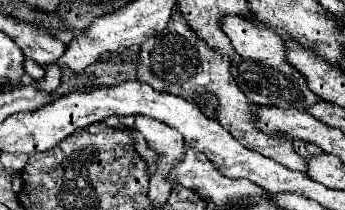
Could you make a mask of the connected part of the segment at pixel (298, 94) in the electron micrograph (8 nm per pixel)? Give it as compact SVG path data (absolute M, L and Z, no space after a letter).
M224 16L220 20L220 28L224 34L230 38L236 54L232 56L230 72L232 78L236 80L238 88L246 94L246 98L254 104L260 106L278 106L278 108L298 108L306 110L320 98L306 86L306 80L302 74L298 74L296 68L292 68L286 60L284 52L284 40L268 30L268 28L258 28L256 24L242 20L238 16Z

